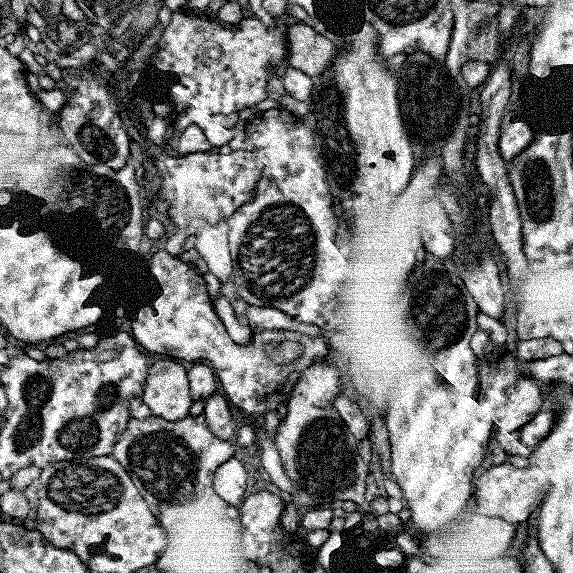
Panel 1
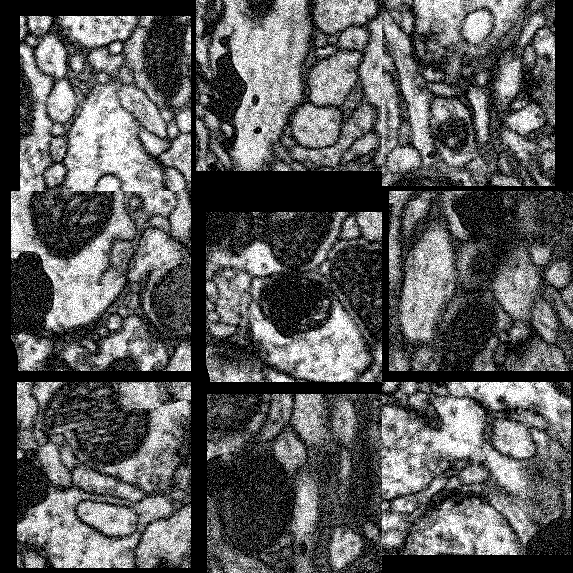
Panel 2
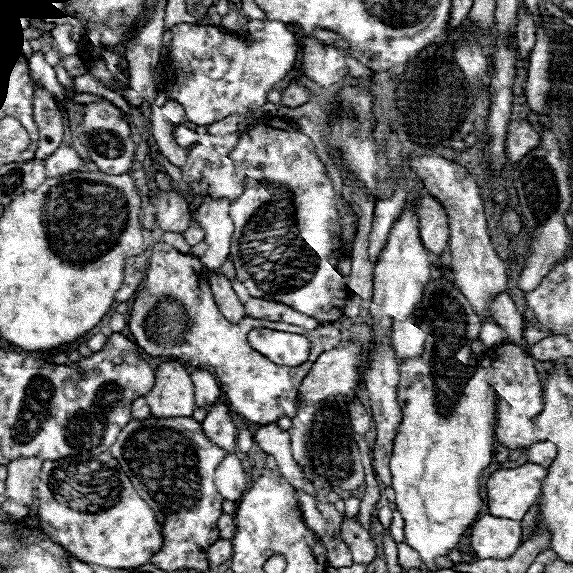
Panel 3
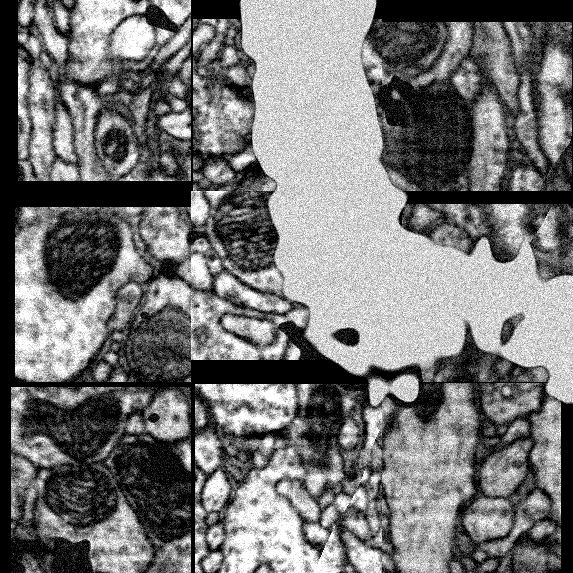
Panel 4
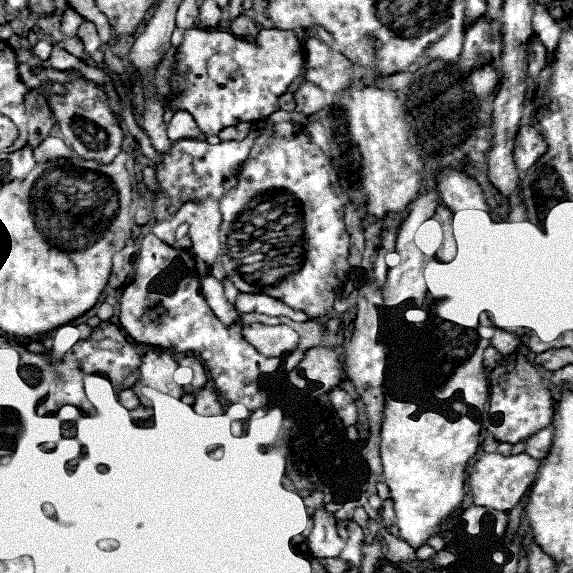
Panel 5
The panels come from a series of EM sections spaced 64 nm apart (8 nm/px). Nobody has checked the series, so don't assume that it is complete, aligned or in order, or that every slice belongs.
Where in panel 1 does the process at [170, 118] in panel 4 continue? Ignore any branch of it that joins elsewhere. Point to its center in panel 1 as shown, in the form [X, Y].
[193, 140]

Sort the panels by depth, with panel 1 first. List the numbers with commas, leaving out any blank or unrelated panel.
1, 5, 3, 2, 4

